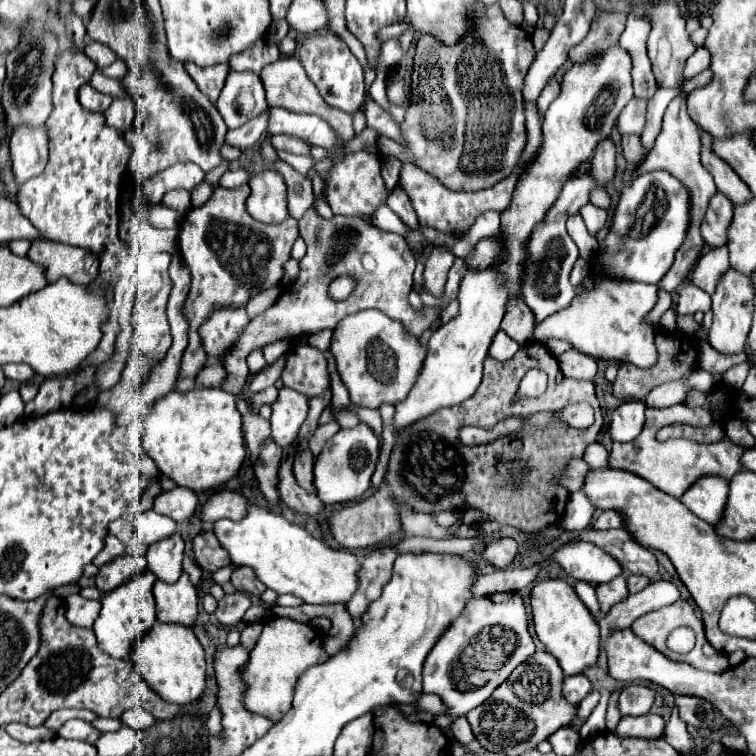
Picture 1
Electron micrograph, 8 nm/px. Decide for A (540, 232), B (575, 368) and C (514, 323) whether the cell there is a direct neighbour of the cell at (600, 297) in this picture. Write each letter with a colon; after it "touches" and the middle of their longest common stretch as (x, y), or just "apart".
A: touches (558, 311)
B: touches (585, 353)
C: touches (532, 331)

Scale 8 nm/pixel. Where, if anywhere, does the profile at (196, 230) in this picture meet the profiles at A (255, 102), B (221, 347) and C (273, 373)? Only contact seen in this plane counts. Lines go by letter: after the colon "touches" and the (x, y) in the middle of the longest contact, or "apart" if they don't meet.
A: apart
B: touches (205, 319)
C: apart

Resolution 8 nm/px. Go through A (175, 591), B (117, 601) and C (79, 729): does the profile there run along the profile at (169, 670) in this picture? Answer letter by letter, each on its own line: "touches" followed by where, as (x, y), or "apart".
A: touches (174, 622)
B: touches (139, 639)
C: apart

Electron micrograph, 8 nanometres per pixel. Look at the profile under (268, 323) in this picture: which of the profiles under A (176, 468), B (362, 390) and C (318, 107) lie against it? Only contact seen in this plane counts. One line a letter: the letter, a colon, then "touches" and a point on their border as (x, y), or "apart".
A: touches (228, 391)
B: touches (382, 313)
C: apart

